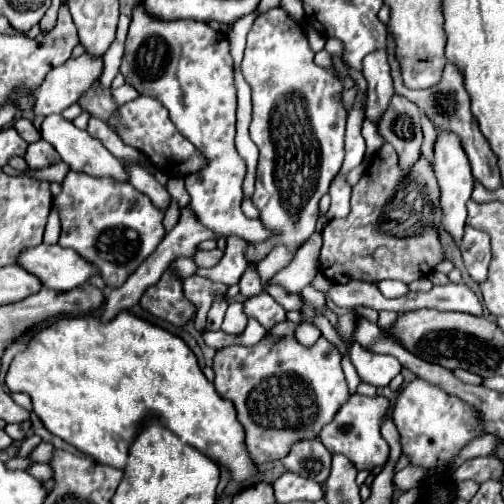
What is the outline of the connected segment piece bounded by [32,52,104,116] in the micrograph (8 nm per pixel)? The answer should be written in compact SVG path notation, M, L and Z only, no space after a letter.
M84 52L78 58L70 58L66 64L54 68L40 84L32 114L50 116L60 114L70 104L78 102L80 96L100 80L104 62L100 56Z

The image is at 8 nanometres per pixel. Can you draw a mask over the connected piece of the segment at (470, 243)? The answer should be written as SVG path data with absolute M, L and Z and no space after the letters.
M464 226L464 236L460 242L460 252L464 258L464 266L474 282L482 284L488 280L488 264L490 264L490 236L472 226Z

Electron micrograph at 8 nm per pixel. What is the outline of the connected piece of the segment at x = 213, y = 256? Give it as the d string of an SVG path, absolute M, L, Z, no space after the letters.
M214 248L214 250L210 250L210 252L196 252L196 254L192 256L192 260L196 262L198 268L212 268L212 266L216 266L216 264L220 262L222 254L224 254L222 250Z

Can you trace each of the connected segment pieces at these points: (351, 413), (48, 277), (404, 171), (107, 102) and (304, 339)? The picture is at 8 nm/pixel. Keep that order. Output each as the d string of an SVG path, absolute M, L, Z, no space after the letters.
M352 394L336 412L336 416L332 418L332 422L328 422L322 430L320 430L320 442L326 446L326 450L330 454L344 454L358 470L372 470L376 466L384 466L388 456L390 456L390 448L386 444L386 440L380 434L380 426L384 422L384 418L390 412L390 400L386 396L360 396L360 394Z
M40 244L38 248L28 248L18 258L18 264L30 274L38 276L46 288L52 290L74 290L86 284L92 276L98 276L98 268L84 260L78 252L62 246Z
M384 144L372 158L366 174L352 190L352 208L350 214L342 220L330 220L322 230L322 252L320 252L320 270L332 282L344 280L344 276L354 276L357 280L379 282L386 279L399 280L406 284L418 278L428 276L436 264L446 256L438 238L438 228L432 226L432 220L442 220L440 206L440 188L434 176L432 164L420 154L418 162L410 168L400 168L398 154L392 144Z
M94 84L94 88L90 88L86 96L82 96L80 106L92 116L98 116L102 120L108 120L116 112L116 104L110 96L110 90L102 90L100 84Z
M300 324L298 326L298 332L296 332L296 340L302 342L304 346L312 346L314 340L320 338L320 330L314 328L314 326L306 326L306 324Z

